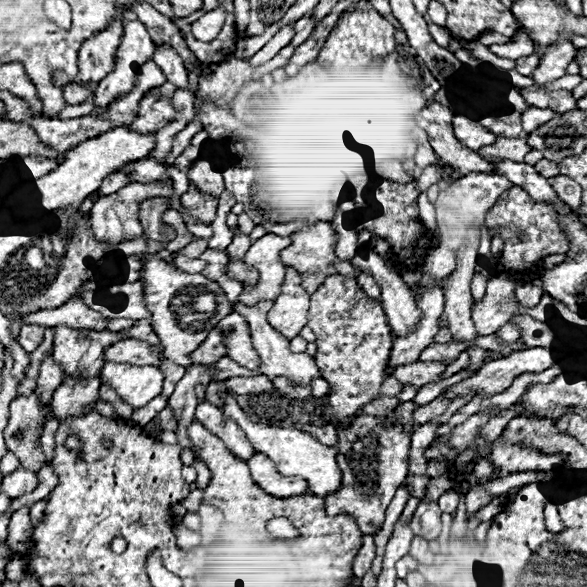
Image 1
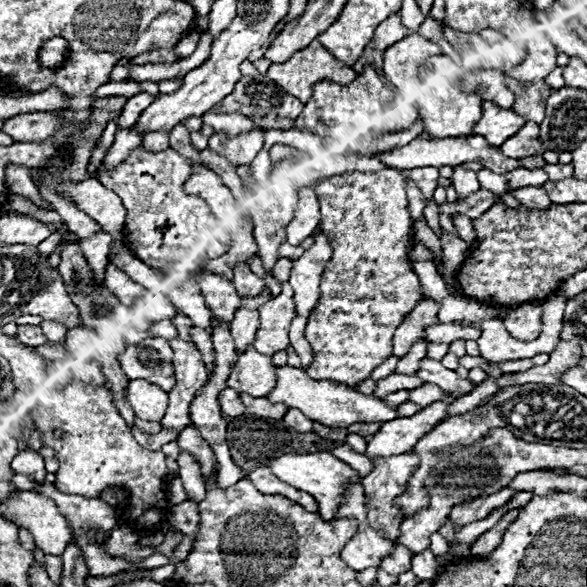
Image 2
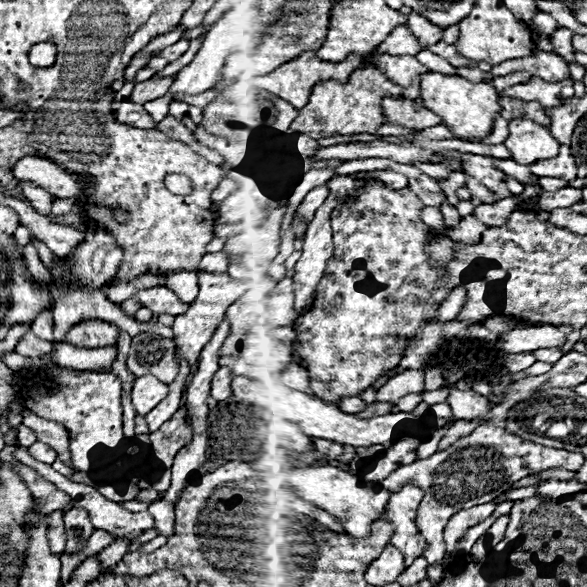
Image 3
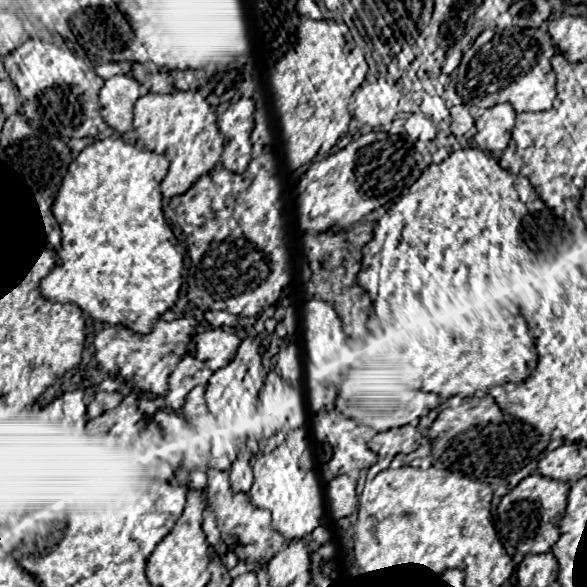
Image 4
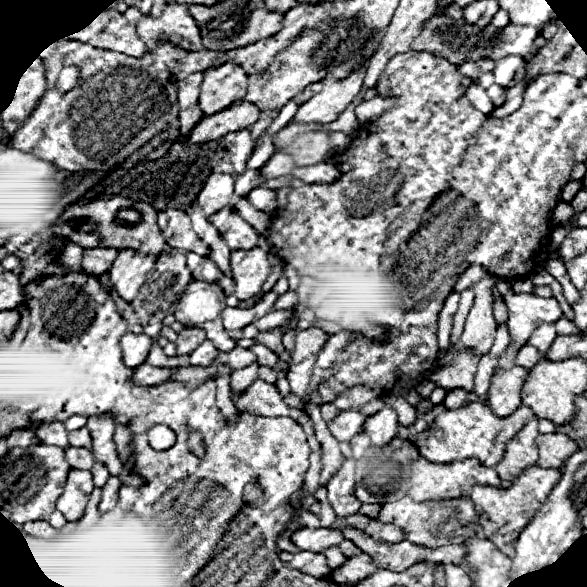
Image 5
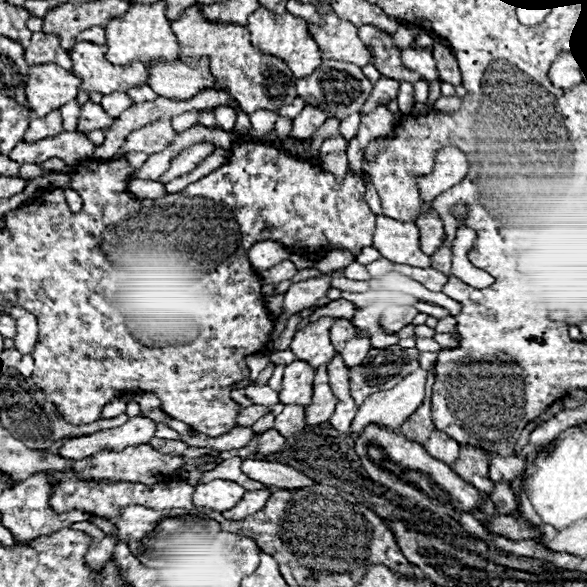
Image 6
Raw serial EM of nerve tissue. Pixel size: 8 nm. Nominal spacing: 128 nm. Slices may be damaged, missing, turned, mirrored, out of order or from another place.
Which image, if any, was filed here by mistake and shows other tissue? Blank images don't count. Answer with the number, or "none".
4

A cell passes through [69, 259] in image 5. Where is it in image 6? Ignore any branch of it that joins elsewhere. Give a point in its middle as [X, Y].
[473, 466]

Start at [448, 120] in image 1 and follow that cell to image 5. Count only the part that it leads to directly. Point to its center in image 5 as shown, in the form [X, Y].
[549, 387]

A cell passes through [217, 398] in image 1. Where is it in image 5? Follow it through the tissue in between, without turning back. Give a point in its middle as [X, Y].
[179, 234]

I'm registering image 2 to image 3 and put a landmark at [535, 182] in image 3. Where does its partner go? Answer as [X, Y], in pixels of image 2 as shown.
[506, 160]

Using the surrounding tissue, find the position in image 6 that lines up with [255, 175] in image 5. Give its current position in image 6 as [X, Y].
[251, 410]

